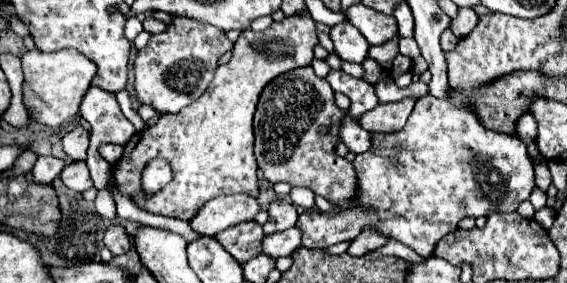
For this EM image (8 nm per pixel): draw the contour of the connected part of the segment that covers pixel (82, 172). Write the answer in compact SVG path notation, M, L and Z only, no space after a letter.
M68 162L62 168L60 178L62 178L64 186L68 186L70 190L76 190L76 192L84 192L84 190L92 188L92 178L90 178L90 170L88 170L86 162Z

